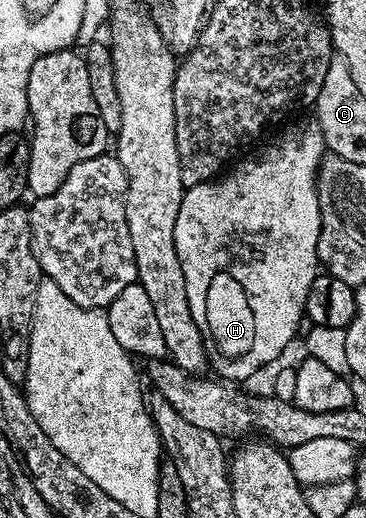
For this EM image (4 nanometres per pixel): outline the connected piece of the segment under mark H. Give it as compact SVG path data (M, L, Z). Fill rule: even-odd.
M317 125L294 126L286 130L271 146L263 148L259 154L251 156L247 162L242 162L234 171L215 176L209 182L201 182L189 187L182 195L180 212L176 212L176 256L180 260L180 269L184 271L184 284L188 292L188 308L192 308L192 320L196 320L196 328L200 328L200 336L204 340L206 361L209 369L215 370L219 379L230 384L242 384L245 378L253 376L257 370L265 368L269 362L274 362L286 350L286 345L294 338L298 325L304 322L306 313L306 297L308 288L312 288L312 280L320 272L318 260L318 241L320 240L320 200L318 199L318 165L322 163L327 153L326 140Z

